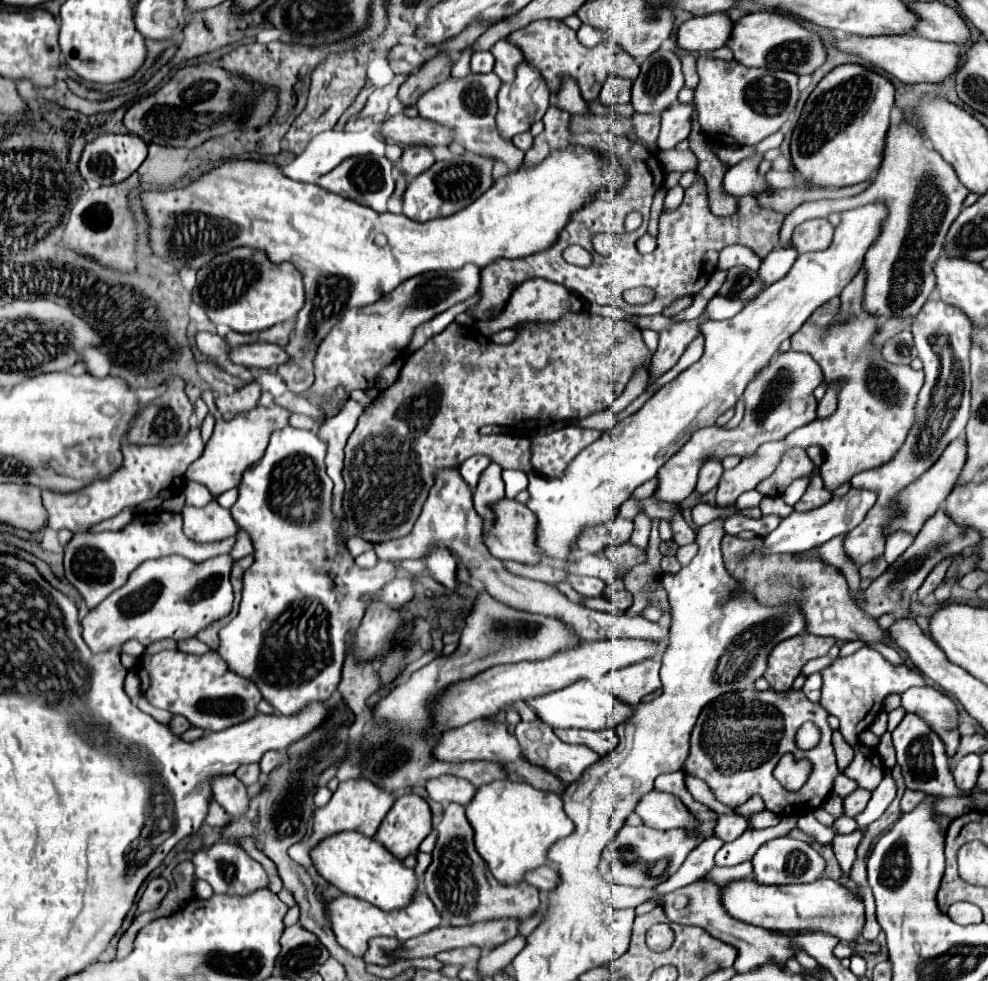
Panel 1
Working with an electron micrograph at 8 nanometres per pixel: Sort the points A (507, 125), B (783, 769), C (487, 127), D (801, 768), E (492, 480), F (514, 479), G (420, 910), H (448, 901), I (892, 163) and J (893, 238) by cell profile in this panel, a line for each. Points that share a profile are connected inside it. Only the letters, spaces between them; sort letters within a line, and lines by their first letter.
A
B D
C
E
F
G
H
I J

